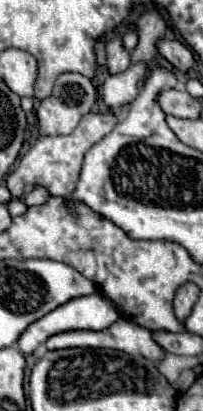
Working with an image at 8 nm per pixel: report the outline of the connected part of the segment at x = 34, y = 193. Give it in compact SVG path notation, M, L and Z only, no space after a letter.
M34 185L34 189L26 194L24 201L26 201L28 205L42 205L48 197L50 197L50 195L47 195L46 187L42 187L42 185Z

